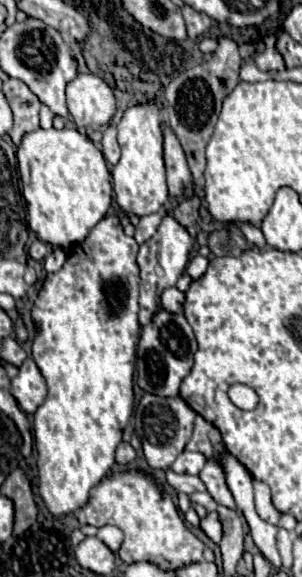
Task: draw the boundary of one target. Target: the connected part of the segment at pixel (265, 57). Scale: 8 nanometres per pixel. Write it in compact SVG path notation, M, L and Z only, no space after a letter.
M276 33L266 37L266 51L260 53L260 57L256 57L258 69L262 69L262 71L282 71L282 57L274 49L274 43L276 43Z

